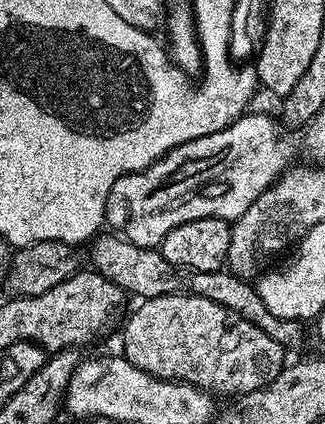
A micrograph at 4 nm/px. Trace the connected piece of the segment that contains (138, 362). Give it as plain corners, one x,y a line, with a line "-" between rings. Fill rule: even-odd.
182,293
164,295
140,300
138,307
129,315
125,323
125,351
123,357
131,361
143,373
151,373
160,379
178,379
181,383
190,383
201,387
214,396
229,395
240,397
263,389
279,377
281,368
286,366
286,348
276,343
263,329
248,323
223,305
215,305
207,297

